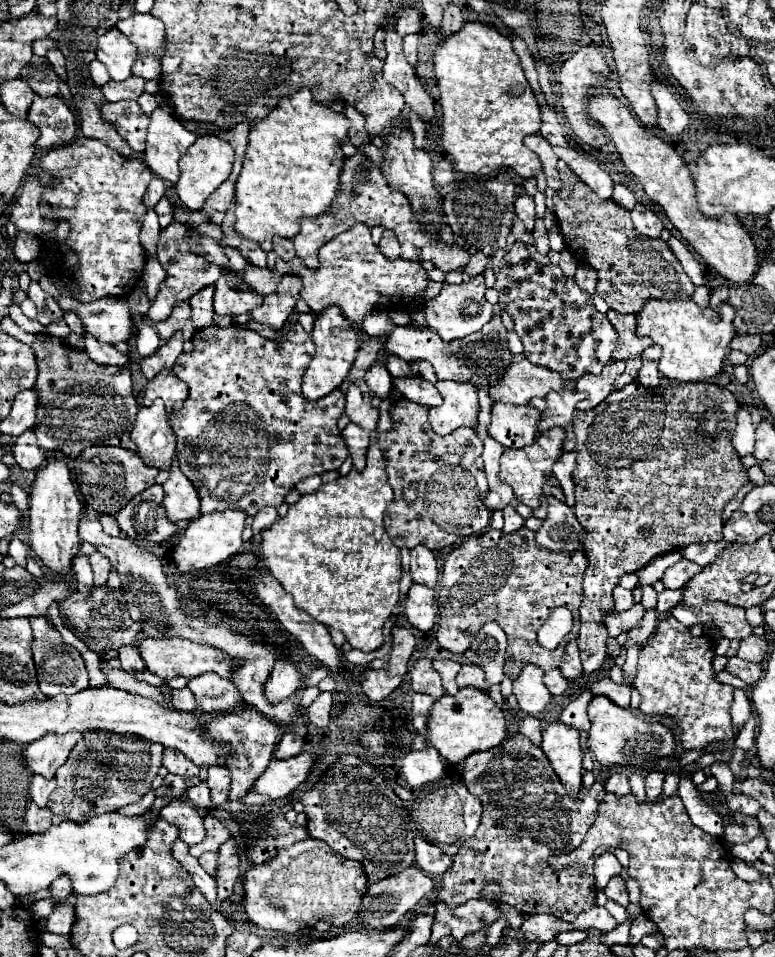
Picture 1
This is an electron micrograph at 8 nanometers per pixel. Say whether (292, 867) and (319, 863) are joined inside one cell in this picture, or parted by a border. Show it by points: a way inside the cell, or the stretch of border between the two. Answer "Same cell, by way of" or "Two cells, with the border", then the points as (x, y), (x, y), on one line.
Same cell, by way of (318, 864)

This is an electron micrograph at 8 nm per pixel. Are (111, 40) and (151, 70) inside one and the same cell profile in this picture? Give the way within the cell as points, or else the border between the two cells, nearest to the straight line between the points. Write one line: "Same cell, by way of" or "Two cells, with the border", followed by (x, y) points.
Two cells, with the border (116, 26), (116, 29), (124, 33), (130, 40), (130, 43), (137, 47), (137, 59), (132, 67), (132, 76)

